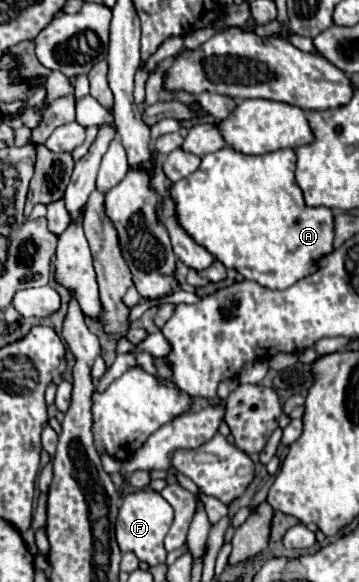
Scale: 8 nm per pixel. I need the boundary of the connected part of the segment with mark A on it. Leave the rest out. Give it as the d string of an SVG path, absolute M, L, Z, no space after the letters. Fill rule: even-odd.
M227 146L227 148L221 148L219 152L203 156L199 168L193 174L189 174L187 178L181 178L169 186L169 196L171 196L171 200L175 200L177 222L199 246L203 246L205 250L209 250L209 254L213 254L219 262L223 262L225 268L235 268L247 280L253 280L253 282L257 282L265 288L271 288L271 290L285 290L285 288L293 286L297 280L317 272L319 260L323 256L327 256L329 252L333 252L333 246L331 246L333 244L333 212L329 208L311 208L305 204L305 200L301 196L301 188L297 188L297 182L295 182L295 160L297 160L297 156L291 148L275 150L275 152L269 152L263 156L249 156L249 154L235 152L233 148Z

